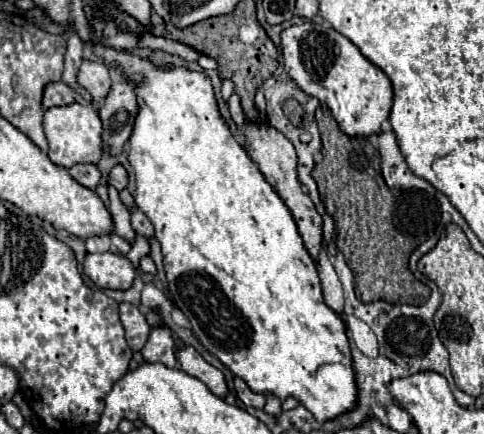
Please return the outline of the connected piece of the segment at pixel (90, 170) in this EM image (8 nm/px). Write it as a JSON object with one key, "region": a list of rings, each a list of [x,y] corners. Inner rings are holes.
{"region":[[[75,164],[69,168],[69,174],[89,190],[95,190],[95,186],[101,180],[101,172],[97,170],[95,164]]]}

